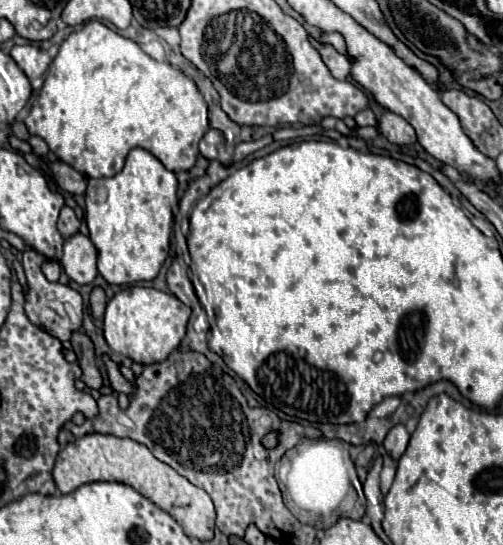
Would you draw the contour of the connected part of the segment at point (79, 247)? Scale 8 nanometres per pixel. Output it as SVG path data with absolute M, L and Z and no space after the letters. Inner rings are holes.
M81 232L65 240L61 266L65 274L77 284L91 284L97 276L97 250L93 242Z

